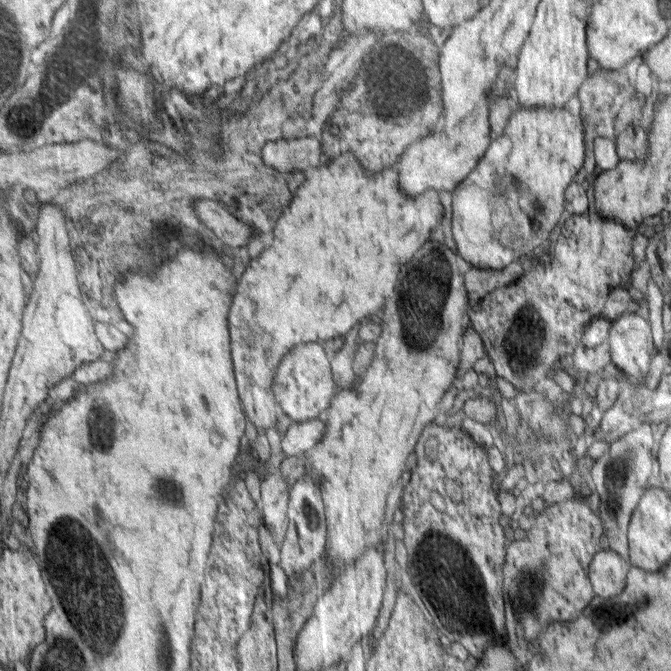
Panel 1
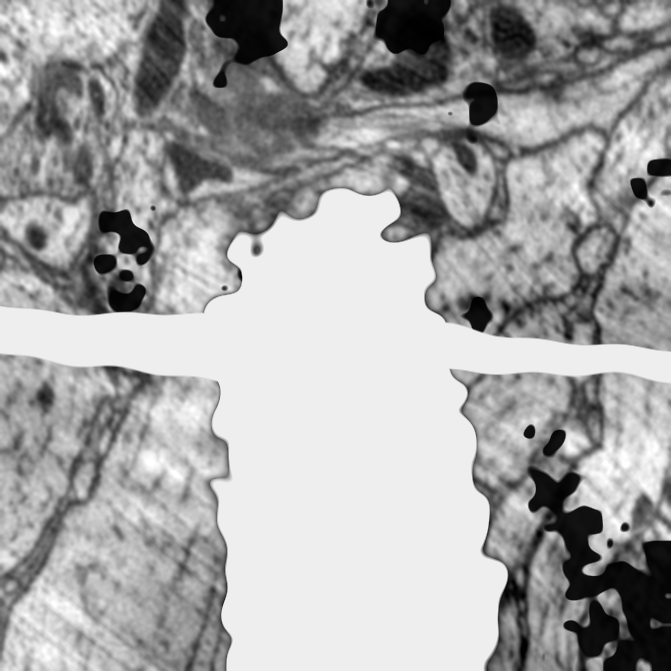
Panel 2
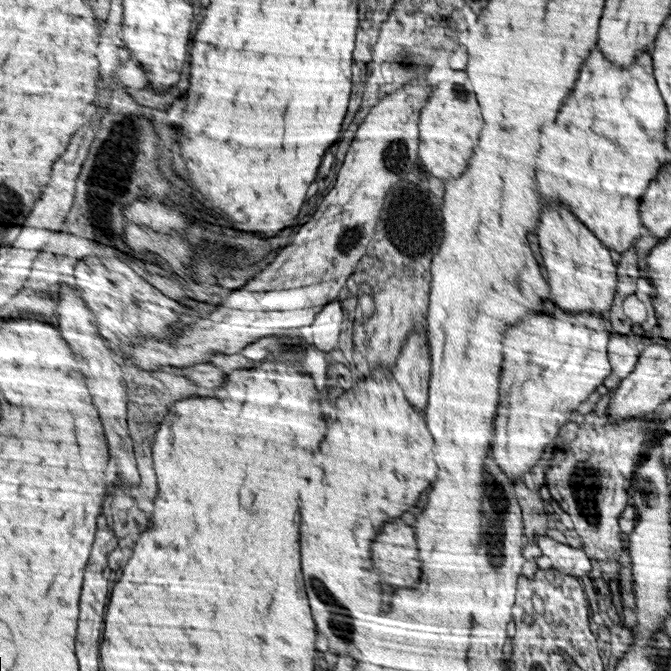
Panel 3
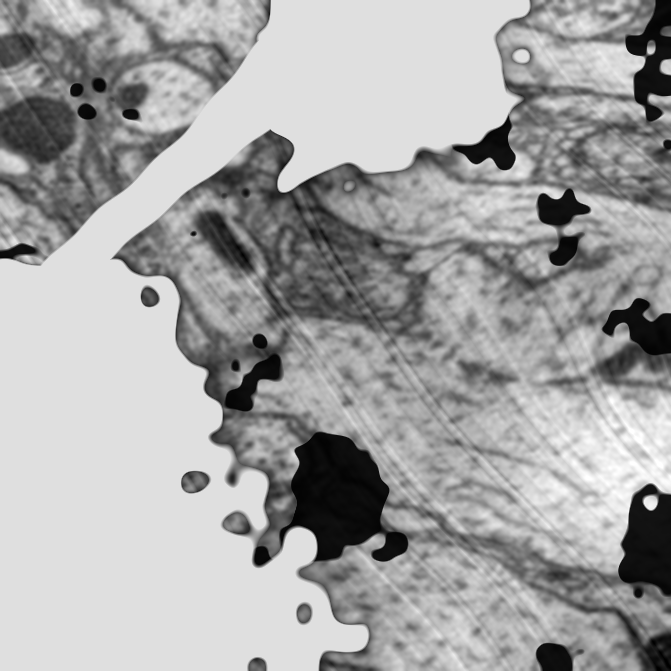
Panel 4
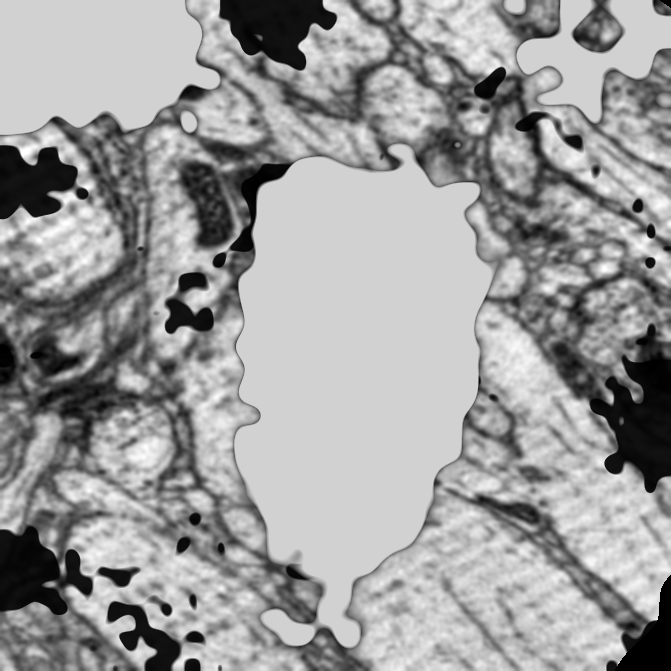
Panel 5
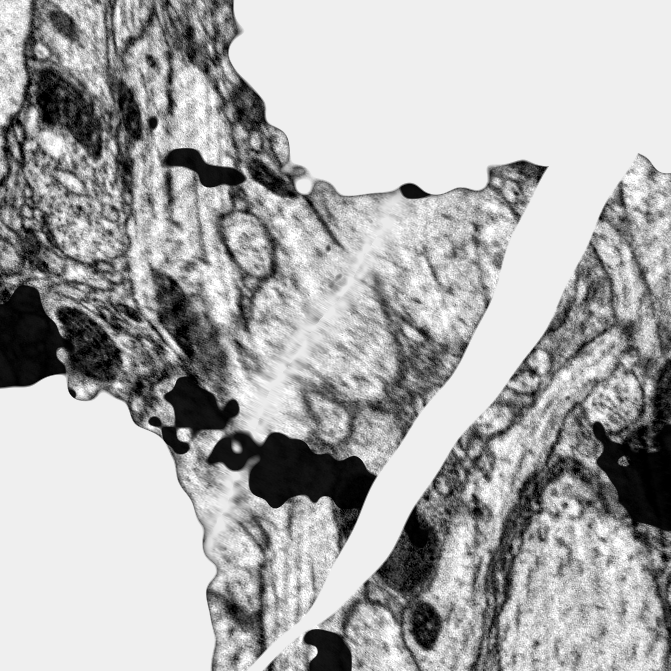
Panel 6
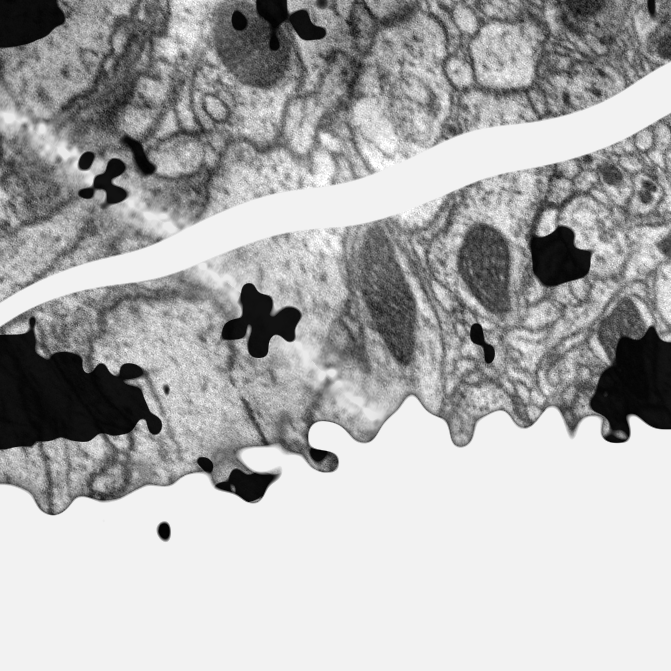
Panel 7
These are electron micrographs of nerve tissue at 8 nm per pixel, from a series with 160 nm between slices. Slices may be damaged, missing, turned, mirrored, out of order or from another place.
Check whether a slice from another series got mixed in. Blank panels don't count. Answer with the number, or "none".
none

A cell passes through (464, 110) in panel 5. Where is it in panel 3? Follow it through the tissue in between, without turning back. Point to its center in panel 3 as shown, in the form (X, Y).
(622, 353)

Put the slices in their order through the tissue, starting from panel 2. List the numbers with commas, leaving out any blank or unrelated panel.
2, 4, 5, 3, 6, 7, 1

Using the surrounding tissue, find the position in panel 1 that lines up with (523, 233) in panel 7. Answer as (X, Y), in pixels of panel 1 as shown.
(578, 338)

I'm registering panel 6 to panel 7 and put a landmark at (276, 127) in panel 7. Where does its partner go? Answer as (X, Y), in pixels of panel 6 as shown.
(367, 443)

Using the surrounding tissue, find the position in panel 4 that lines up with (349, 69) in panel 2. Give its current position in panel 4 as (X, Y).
(34, 184)

